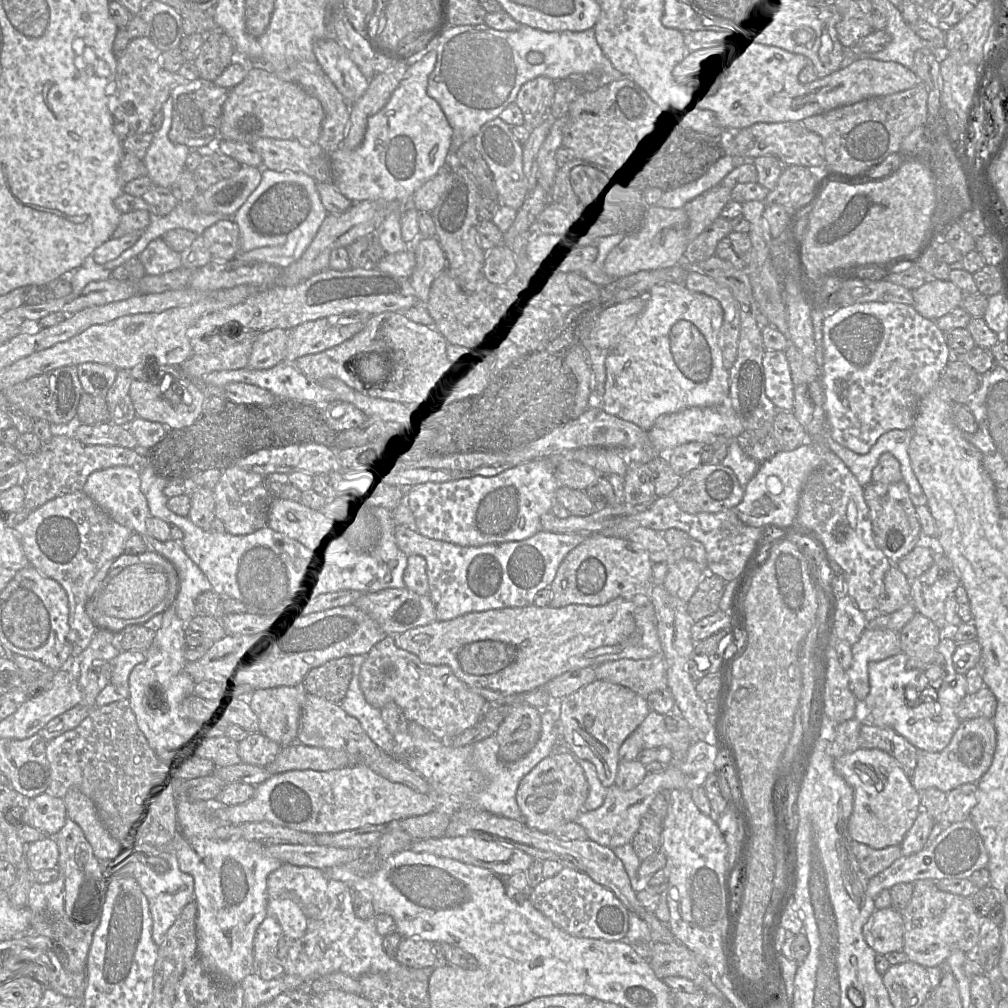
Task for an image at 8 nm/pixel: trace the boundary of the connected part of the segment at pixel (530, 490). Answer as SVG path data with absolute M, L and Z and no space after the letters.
M544 457L493 477L420 484L408 491L407 501L419 534L460 546L482 546L521 541L541 531L541 516L551 511L558 487L551 458Z

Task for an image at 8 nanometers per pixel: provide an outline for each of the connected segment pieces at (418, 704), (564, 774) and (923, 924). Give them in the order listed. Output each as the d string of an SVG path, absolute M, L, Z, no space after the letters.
M386 636L366 654L359 669L359 683L365 700L370 705L381 709L389 702L395 702L410 722L424 727L438 739L454 738L473 727L488 706L488 702L457 678L450 667L423 663L415 654L398 648L393 636Z
M554 752L543 759L521 781L516 800L525 824L535 830L551 832L567 822L574 822L584 811L589 785L581 765L571 752Z
M933 880L914 883L912 899L901 914L904 929L902 951L909 961L925 968L940 968L957 949L972 953L978 943L982 918L976 913L971 897L944 892Z

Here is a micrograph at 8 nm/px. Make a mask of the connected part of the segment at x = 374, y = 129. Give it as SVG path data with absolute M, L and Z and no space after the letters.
M432 50L408 67L387 104L368 119L364 140L358 148L349 150L340 147L329 153L332 182L353 203L377 199L407 201L447 164L451 153L453 129L438 102L427 93L428 78L436 61L437 51Z

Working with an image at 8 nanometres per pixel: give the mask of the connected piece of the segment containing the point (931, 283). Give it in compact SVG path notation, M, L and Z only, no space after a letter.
M928 280L912 291L914 309L923 317L937 320L960 307L963 292L950 280Z

